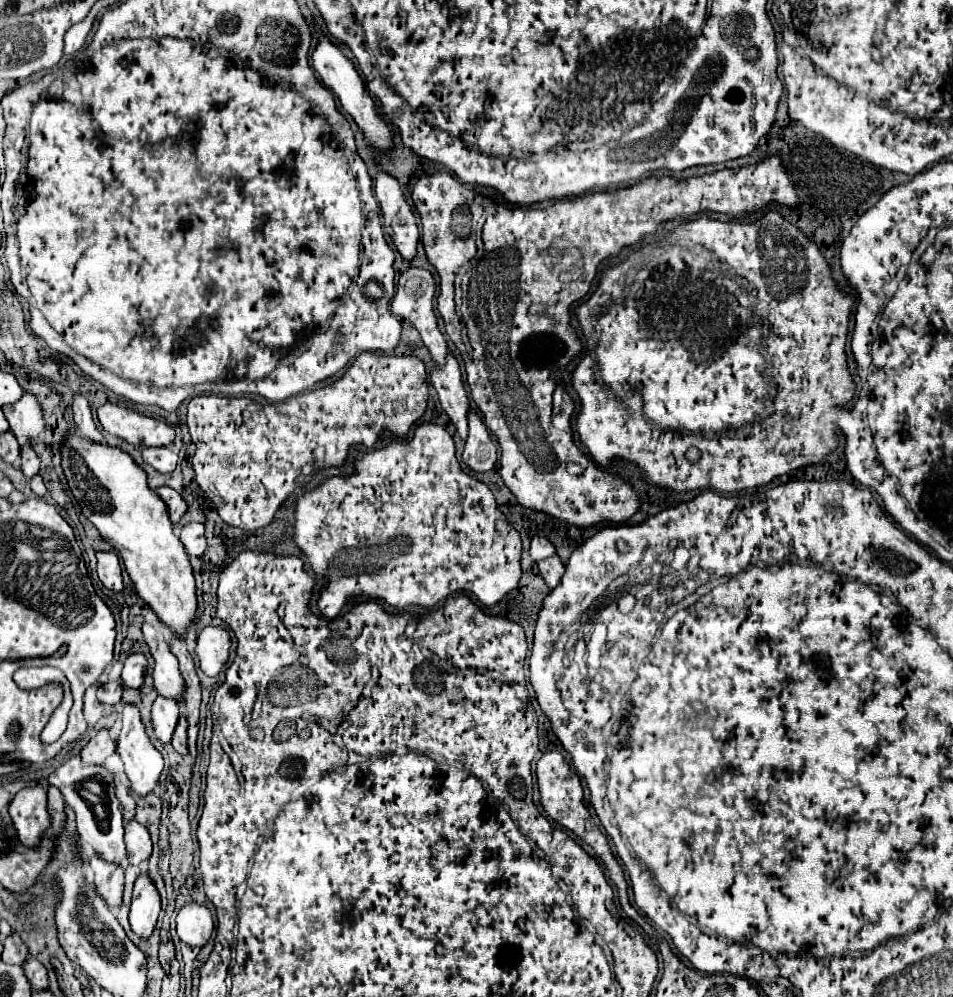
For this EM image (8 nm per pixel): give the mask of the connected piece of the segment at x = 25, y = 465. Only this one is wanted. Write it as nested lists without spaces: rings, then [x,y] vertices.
[[[29,443],[21,445],[21,471],[27,479],[31,479],[33,475],[39,473],[39,463],[41,461],[39,461],[37,453],[33,451],[33,447]]]

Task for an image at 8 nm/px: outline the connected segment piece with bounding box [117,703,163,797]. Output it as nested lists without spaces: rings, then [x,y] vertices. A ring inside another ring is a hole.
[[[127,703],[123,709],[123,729],[119,735],[117,751],[133,785],[133,793],[143,797],[153,791],[163,771],[163,757],[153,747],[135,703]]]

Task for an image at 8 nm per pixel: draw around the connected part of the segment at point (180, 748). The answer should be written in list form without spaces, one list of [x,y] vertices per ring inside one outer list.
[[[183,713],[179,715],[179,721],[177,721],[177,727],[175,727],[171,745],[173,745],[173,749],[175,749],[177,753],[187,755],[187,717],[185,717]]]

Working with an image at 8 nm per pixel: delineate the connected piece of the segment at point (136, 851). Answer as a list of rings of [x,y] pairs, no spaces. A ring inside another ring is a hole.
[[[131,821],[125,825],[125,847],[129,853],[131,865],[141,865],[151,857],[151,837],[145,825]]]

